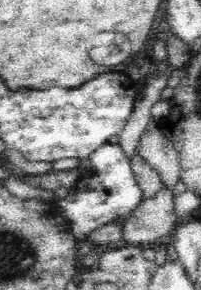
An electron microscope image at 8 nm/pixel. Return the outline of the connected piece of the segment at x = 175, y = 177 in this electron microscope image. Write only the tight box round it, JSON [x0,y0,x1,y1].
[137,117,180,189]

